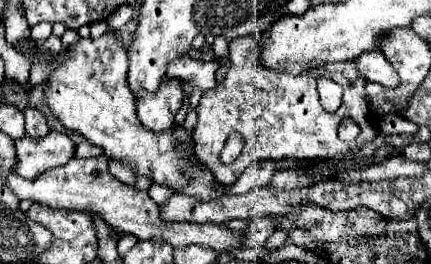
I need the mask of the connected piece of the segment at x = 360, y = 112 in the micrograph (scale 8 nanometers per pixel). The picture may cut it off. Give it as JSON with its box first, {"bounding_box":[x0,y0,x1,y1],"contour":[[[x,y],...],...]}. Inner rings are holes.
{"bounding_box":[193,36,377,184],"contour":[[[243,36],[231,42],[231,68],[223,87],[206,91],[197,106],[197,124],[193,132],[197,158],[215,174],[223,184],[233,184],[243,170],[259,160],[279,160],[279,158],[317,158],[335,156],[349,152],[351,146],[337,140],[337,128],[343,118],[351,118],[359,124],[361,132],[357,136],[355,148],[371,142],[377,132],[369,120],[369,104],[365,100],[365,80],[359,76],[353,62],[335,64],[335,82],[343,86],[343,104],[335,114],[323,110],[317,94],[317,74],[305,72],[299,76],[269,72],[259,64],[259,48],[255,36]],[[231,132],[243,136],[245,148],[231,162],[223,164],[219,154]]]}

